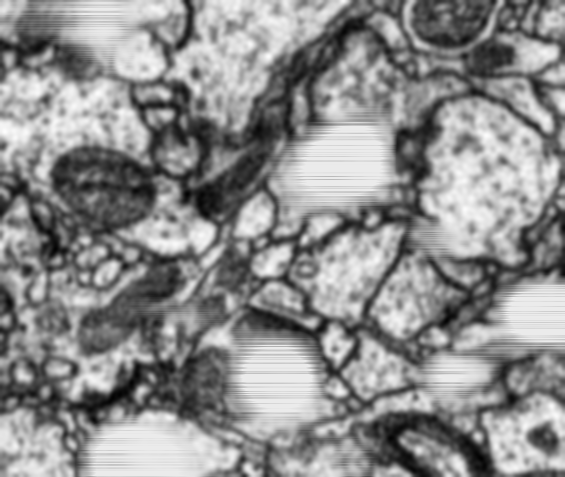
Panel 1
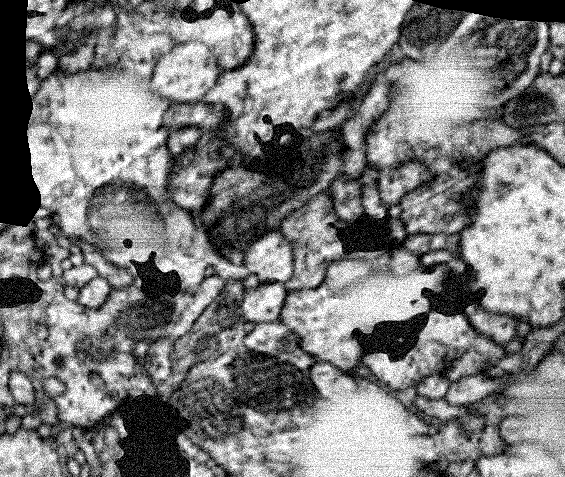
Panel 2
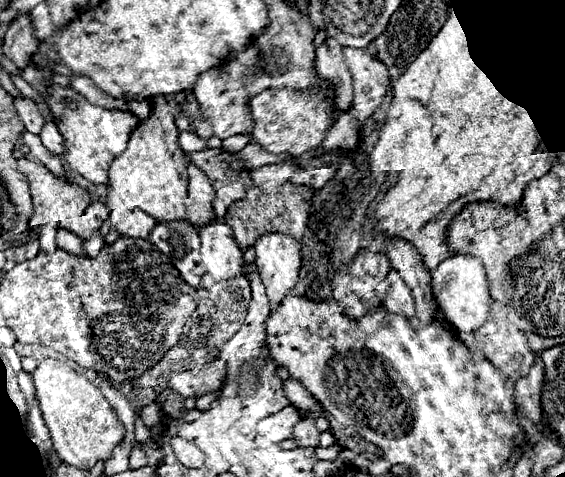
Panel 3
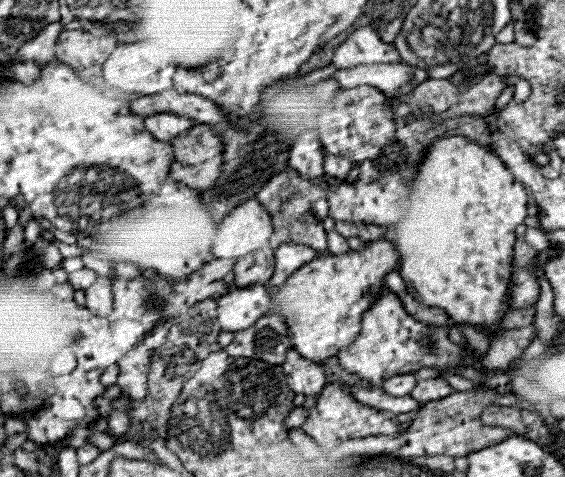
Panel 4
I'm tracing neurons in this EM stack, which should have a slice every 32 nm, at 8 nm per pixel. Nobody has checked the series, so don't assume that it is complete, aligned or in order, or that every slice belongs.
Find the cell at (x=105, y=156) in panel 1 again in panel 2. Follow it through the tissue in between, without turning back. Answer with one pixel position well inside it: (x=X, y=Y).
(x=109, y=173)

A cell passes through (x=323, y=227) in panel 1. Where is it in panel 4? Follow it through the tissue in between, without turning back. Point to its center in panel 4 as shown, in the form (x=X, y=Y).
(x=289, y=258)

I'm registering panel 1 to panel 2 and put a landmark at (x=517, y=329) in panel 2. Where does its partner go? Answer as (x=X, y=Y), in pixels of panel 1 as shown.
(x=482, y=274)

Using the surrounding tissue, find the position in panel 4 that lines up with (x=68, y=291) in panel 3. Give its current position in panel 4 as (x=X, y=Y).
(x=264, y=459)

